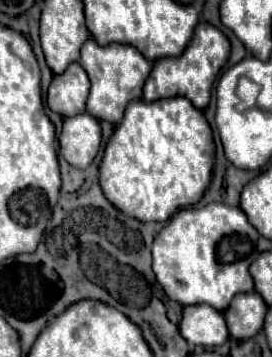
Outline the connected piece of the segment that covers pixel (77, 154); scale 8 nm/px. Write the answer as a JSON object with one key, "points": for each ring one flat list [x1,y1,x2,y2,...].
{"points":[[89,113,75,115,63,121,59,151,69,165,85,169,93,163,101,147,101,125]]}

